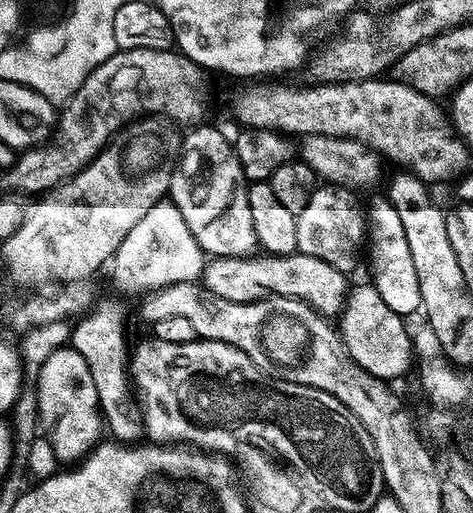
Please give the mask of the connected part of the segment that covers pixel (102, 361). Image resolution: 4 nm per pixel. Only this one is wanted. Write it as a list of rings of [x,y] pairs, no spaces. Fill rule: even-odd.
[[[88,317],[81,319],[82,323],[72,328],[71,346],[74,347],[83,357],[83,361],[87,361],[87,369],[91,369],[91,378],[95,381],[95,390],[98,394],[98,405],[103,416],[104,422],[107,424],[109,431],[114,440],[122,441],[129,445],[134,441],[142,438],[145,429],[145,419],[141,415],[141,408],[135,398],[134,392],[131,390],[131,376],[129,373],[129,357],[130,348],[125,348],[125,331],[121,328],[122,320],[105,320],[104,323],[99,321],[92,322]]]

